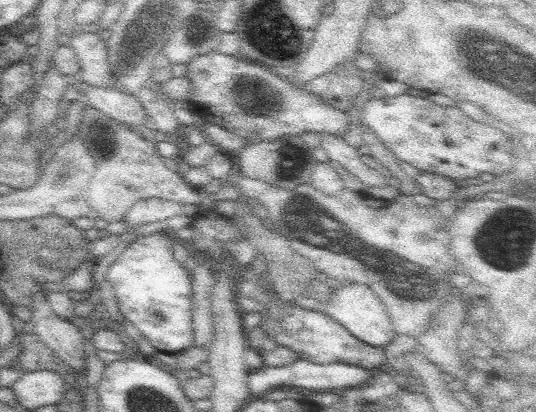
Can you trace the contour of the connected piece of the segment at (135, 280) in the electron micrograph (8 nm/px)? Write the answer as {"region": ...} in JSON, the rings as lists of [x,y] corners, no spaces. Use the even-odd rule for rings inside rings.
{"region":[[[168,231],[149,234],[148,237],[138,237],[120,255],[108,269],[106,279],[115,290],[117,305],[126,319],[126,323],[135,324],[142,332],[144,342],[154,346],[158,354],[188,350],[194,343],[194,292],[192,285],[194,276],[190,275],[184,263],[174,259],[174,246],[178,240]]]}

